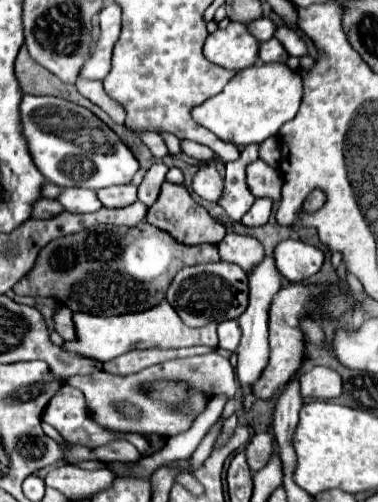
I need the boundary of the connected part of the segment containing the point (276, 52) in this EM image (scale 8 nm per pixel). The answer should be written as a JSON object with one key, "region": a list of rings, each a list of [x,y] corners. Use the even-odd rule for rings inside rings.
{"region":[[[269,39],[265,43],[261,43],[261,55],[259,59],[263,63],[273,63],[273,61],[287,61],[289,53],[285,51],[285,47],[279,43],[279,39]]]}

